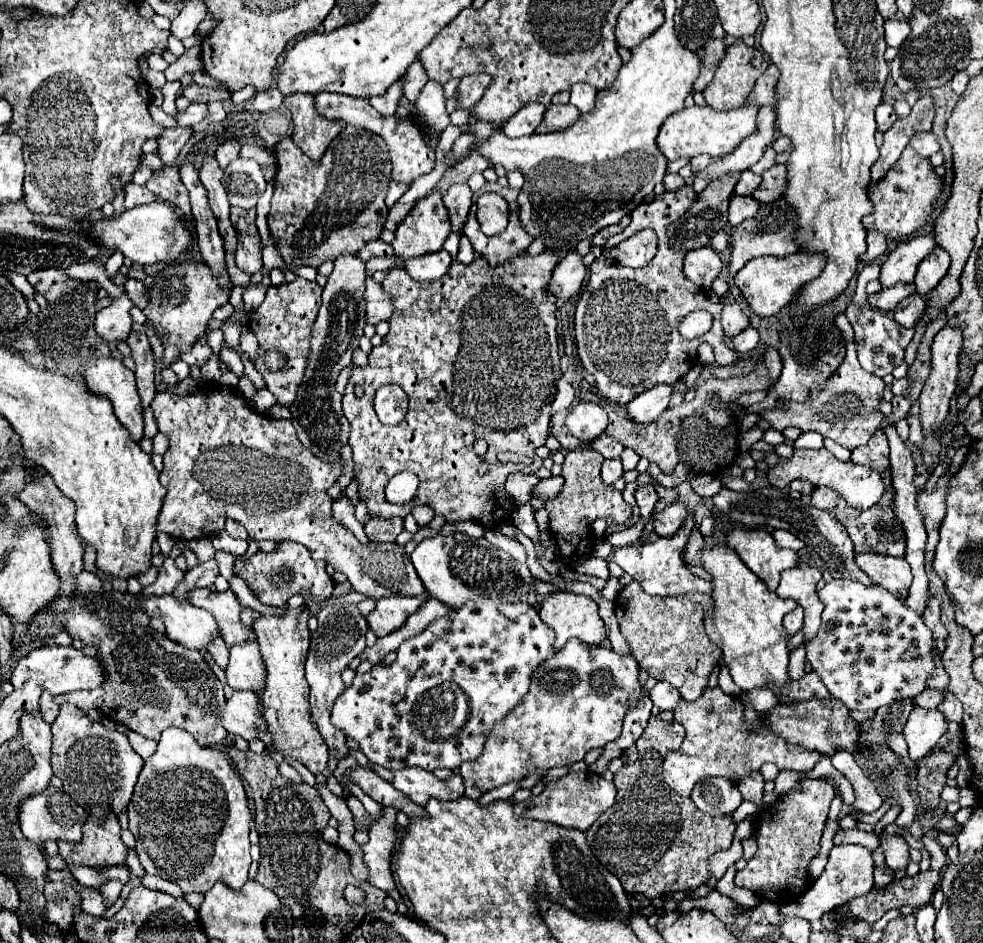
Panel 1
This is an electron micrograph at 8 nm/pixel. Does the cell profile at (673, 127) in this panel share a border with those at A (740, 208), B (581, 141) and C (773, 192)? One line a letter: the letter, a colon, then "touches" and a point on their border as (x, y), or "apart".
A: apart
B: touches (658, 133)
C: apart

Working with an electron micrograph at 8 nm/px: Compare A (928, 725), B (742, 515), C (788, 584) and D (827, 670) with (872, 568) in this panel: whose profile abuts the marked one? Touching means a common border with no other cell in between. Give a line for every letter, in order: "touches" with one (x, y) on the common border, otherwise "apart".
A: apart
B: touches (861, 569)
C: apart
D: touches (888, 591)

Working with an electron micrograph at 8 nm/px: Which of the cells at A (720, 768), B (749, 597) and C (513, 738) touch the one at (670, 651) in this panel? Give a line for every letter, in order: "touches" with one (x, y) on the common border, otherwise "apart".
A: touches (697, 698)
B: touches (705, 628)
C: touches (635, 660)

